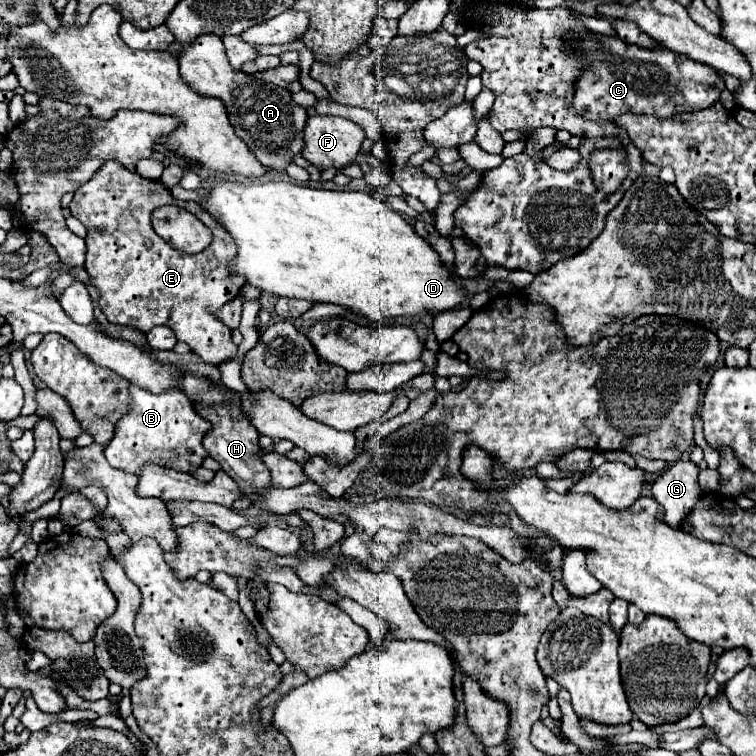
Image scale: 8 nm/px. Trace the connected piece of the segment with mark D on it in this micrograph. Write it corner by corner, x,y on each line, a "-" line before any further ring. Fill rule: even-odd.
222,181
208,191
200,191
200,197
200,207
218,219
236,243
230,271
246,277
246,283
260,291
318,303
338,303
374,321
382,317
418,315
432,309
446,311
464,299
464,291
456,285
456,275
442,265
440,255
398,211
364,191
326,191
286,181

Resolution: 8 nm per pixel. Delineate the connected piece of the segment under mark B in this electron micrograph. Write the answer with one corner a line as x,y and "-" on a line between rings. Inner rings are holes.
130,385
128,391
128,411
118,419
114,437
104,449
108,463
116,469
136,475
144,463
158,463
186,473
200,467
202,459
208,457
206,449
202,447
202,437
212,427
212,423
196,413
190,399
178,389
168,389
156,395

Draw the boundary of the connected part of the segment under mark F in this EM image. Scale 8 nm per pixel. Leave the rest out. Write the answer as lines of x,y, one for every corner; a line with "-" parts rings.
312,115
308,119
308,125
304,129
304,151
302,151
302,157
306,157
310,163
314,163
316,167
320,169
326,169
326,167
346,167
354,161
354,157
360,153
360,145
364,141
366,133
364,129
350,121
350,119
344,119
344,117
332,117
332,115

